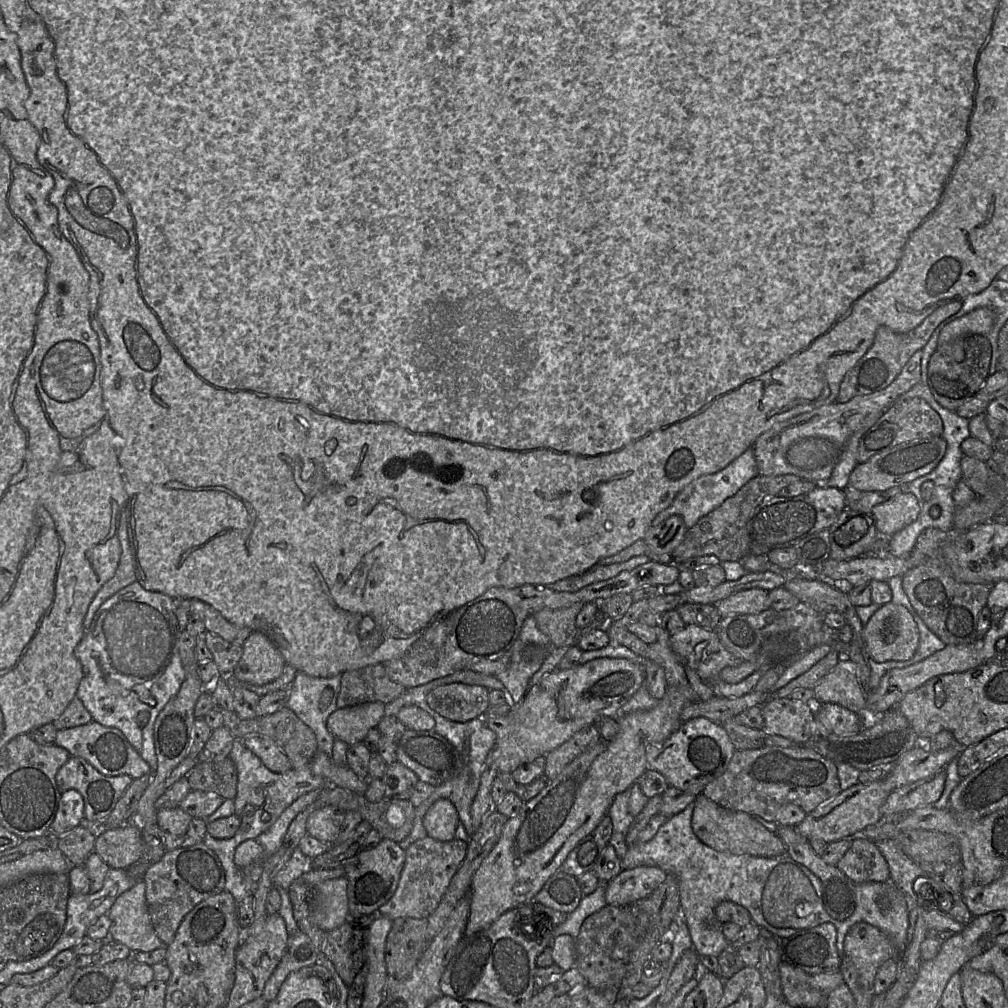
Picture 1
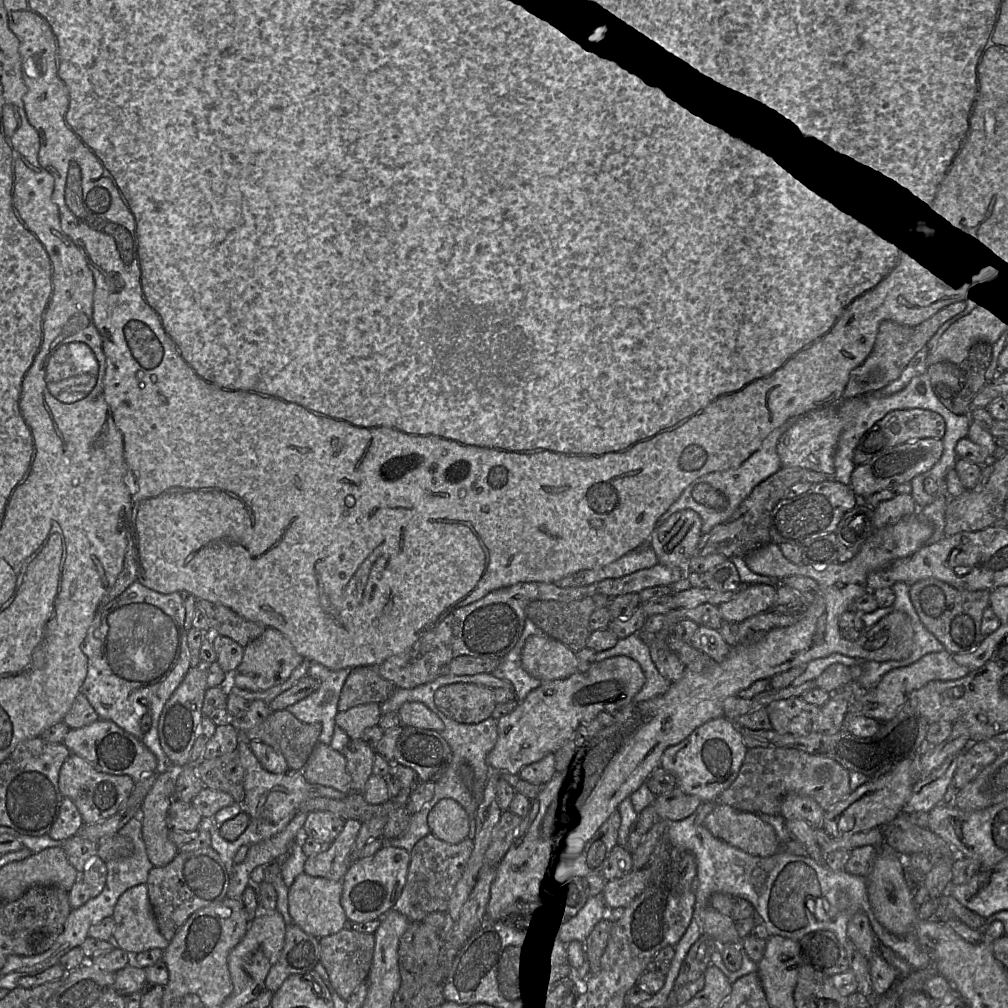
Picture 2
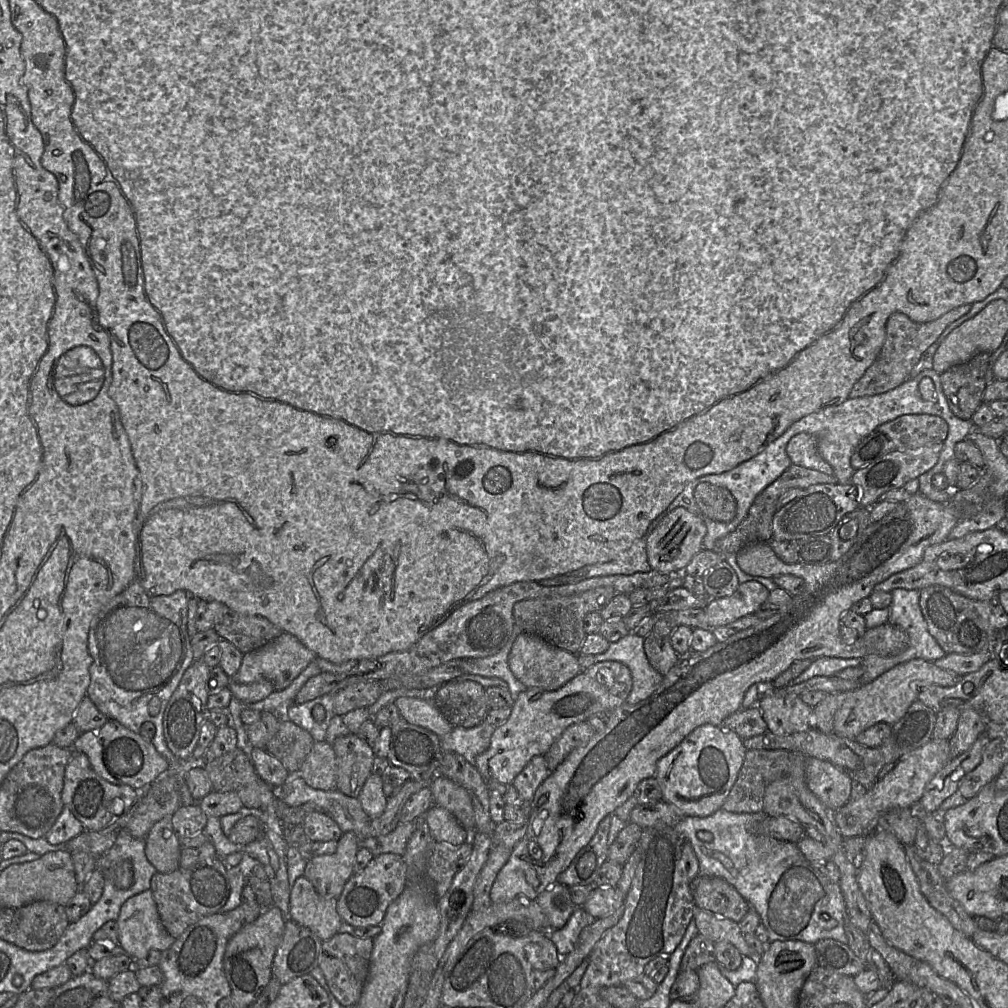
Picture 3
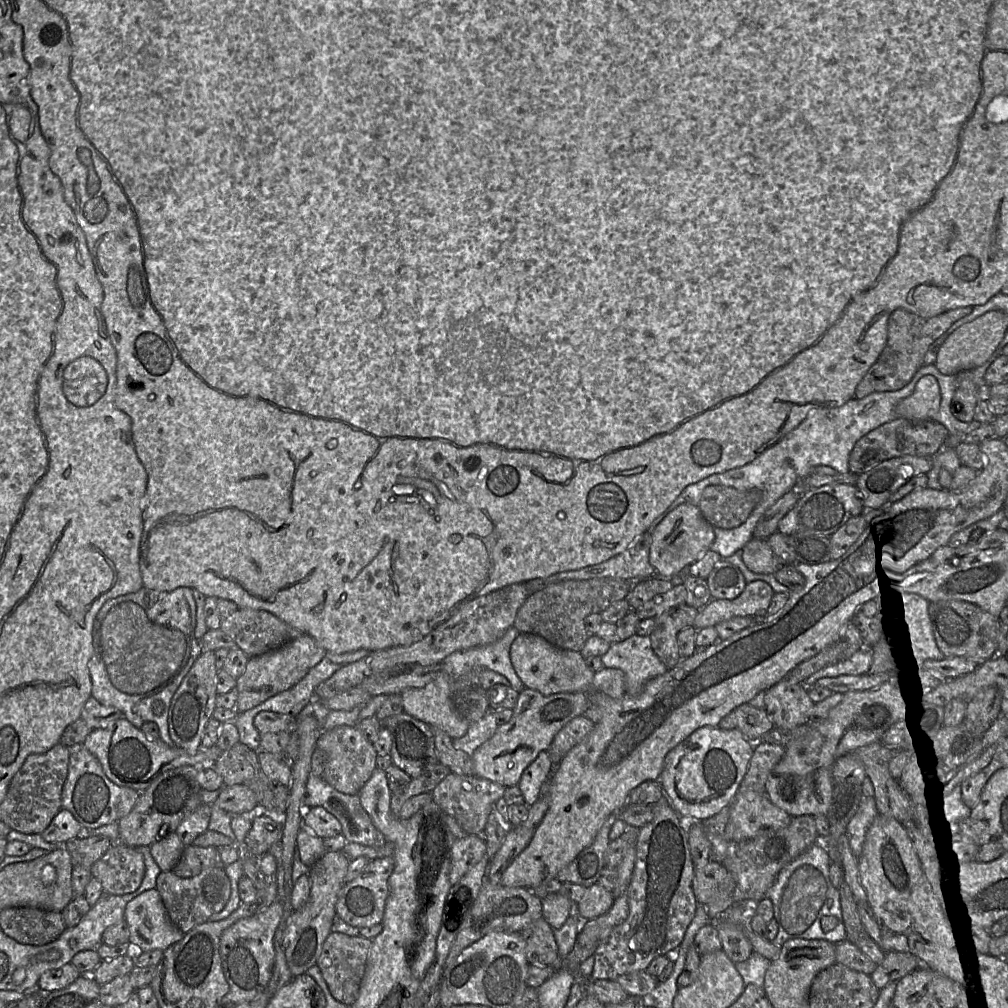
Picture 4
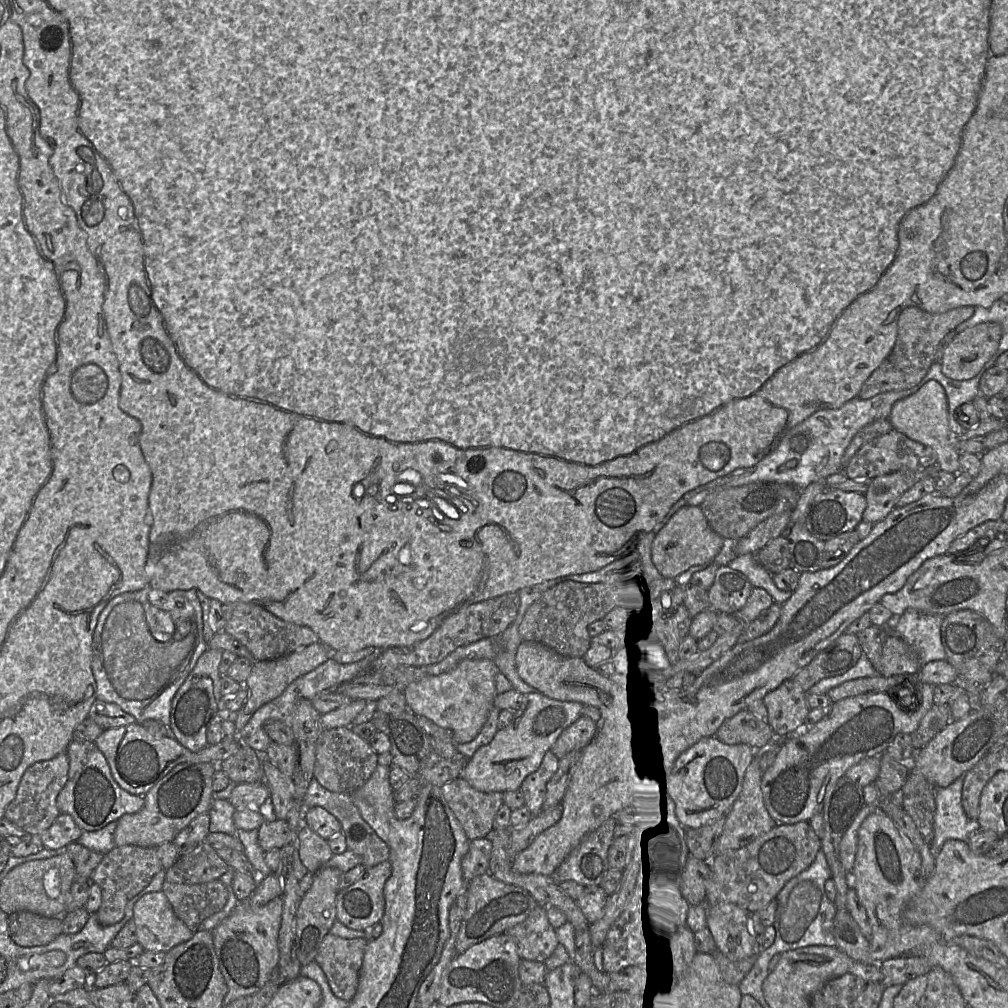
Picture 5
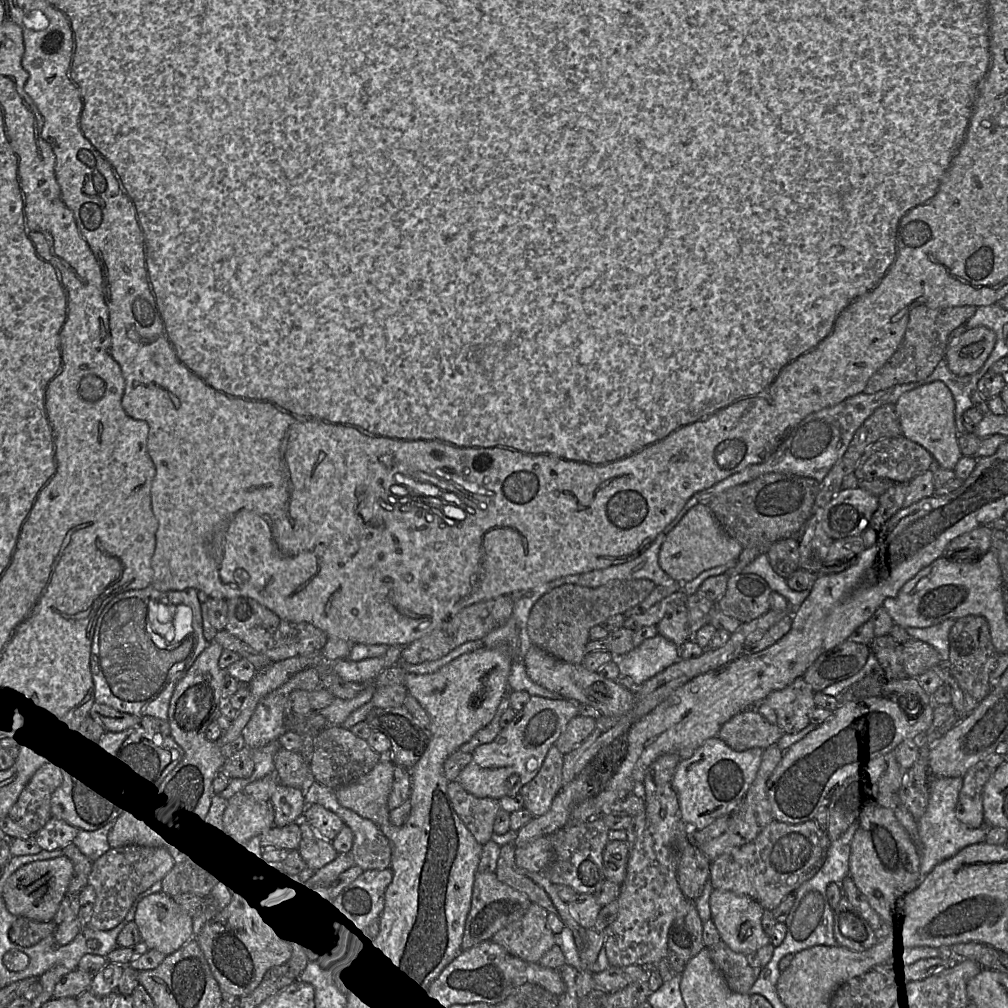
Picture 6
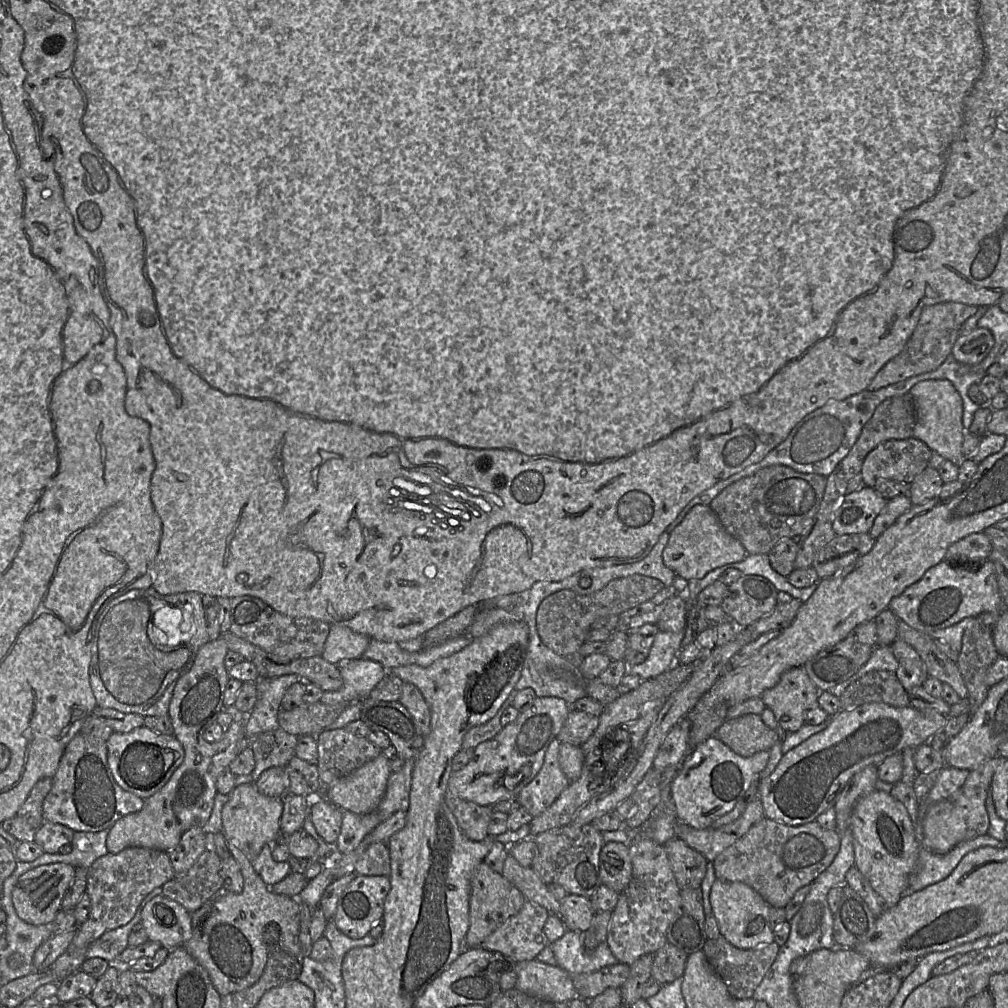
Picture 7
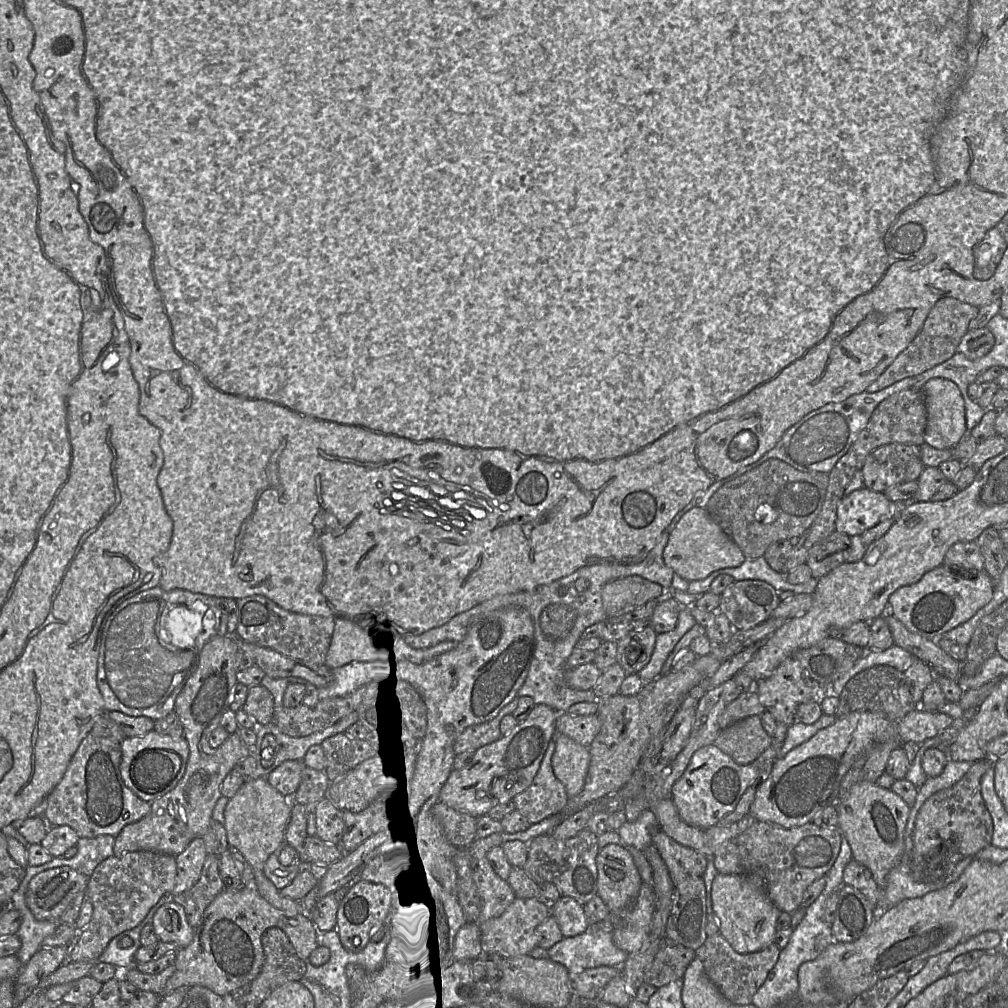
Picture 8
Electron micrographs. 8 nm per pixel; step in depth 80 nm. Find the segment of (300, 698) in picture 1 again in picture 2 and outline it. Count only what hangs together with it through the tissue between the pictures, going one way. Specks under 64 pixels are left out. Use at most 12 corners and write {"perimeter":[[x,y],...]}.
{"perimeter":[[309,662],[320,687],[286,708],[302,722],[321,724],[331,743],[339,696],[350,668]]}

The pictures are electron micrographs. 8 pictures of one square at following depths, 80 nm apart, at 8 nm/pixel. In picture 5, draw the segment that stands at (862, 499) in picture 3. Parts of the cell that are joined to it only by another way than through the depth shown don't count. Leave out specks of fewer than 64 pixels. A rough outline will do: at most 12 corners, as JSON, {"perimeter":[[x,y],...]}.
{"perimeter":[[901,469],[872,479],[862,520],[885,519],[931,470]]}

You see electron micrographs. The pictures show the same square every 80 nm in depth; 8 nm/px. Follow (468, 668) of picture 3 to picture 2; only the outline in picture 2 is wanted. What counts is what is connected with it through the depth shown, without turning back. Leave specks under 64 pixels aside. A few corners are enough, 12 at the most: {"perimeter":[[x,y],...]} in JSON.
{"perimeter":[[526,617],[516,644],[491,673],[512,685],[521,702],[542,682],[521,663],[521,651],[531,635],[544,634]]}

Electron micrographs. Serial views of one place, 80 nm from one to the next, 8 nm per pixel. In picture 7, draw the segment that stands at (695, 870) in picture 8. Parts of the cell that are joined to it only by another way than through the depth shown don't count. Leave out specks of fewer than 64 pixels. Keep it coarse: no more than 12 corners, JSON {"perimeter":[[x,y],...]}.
{"perimeter":[[677,837],[663,846],[680,890],[701,887],[708,860]]}

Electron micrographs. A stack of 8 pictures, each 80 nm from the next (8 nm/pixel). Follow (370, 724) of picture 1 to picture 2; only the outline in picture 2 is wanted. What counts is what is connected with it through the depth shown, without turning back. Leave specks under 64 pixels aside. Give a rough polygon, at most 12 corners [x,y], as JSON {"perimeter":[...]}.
{"perimeter":[[361,704],[338,712],[335,724],[351,740],[378,724],[380,704]]}

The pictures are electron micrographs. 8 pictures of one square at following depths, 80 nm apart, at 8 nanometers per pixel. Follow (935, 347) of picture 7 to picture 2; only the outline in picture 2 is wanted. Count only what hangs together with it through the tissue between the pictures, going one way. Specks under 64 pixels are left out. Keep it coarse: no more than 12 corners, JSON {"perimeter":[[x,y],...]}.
{"perimeter":[[966,301],[916,326],[879,324],[874,347],[850,372],[844,399],[867,395],[902,371]]}

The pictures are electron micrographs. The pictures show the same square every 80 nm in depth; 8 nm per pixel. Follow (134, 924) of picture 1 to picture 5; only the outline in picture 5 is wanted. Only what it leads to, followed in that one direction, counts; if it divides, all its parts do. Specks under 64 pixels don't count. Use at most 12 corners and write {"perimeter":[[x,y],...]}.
{"perimeter":[[162,891],[134,905],[137,943],[167,953],[193,936]]}

